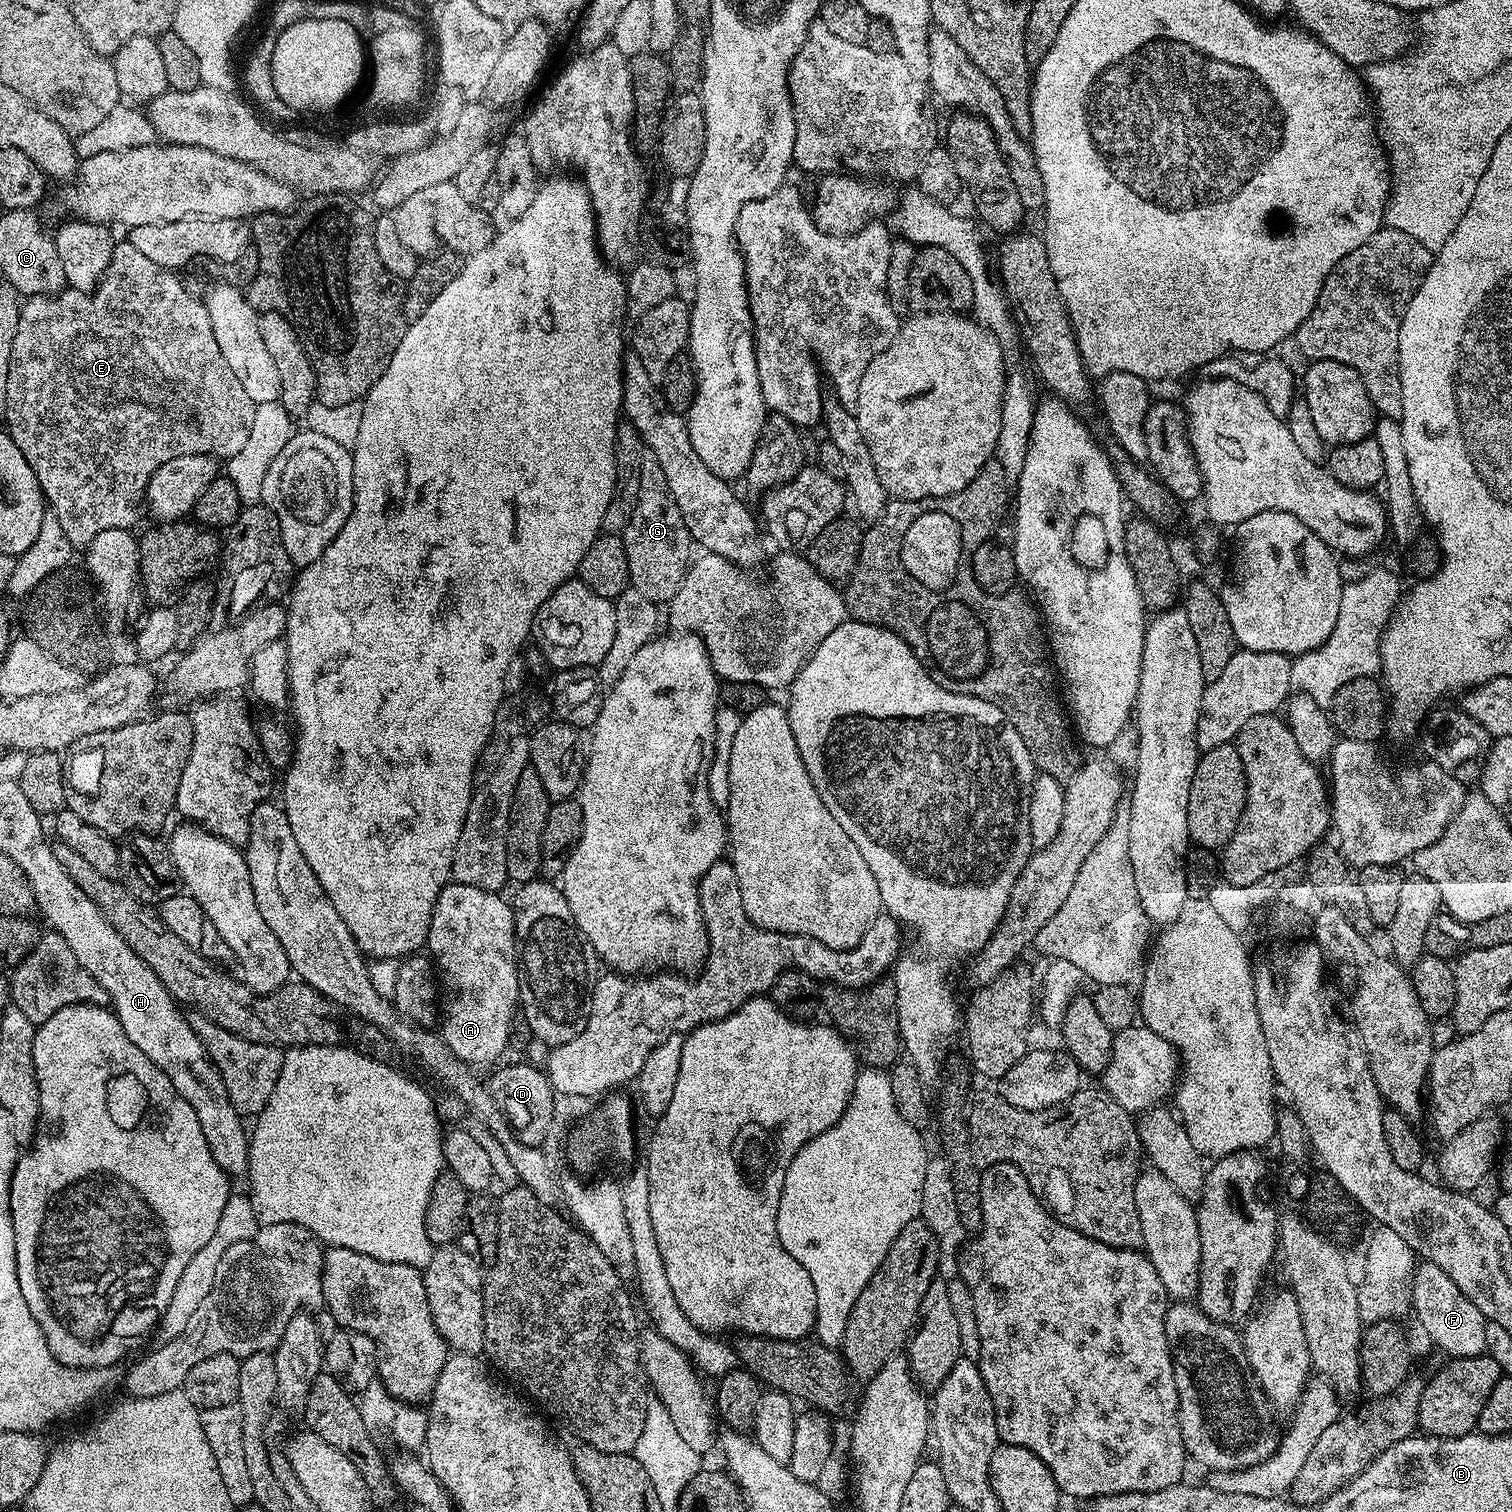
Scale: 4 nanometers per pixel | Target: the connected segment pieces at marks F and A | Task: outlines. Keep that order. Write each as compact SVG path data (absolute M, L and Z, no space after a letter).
M1424 1262L1414 1272L1410 1284L1410 1308L1416 1311L1416 1320L1424 1327L1424 1332L1445 1352L1445 1357L1482 1356L1487 1353L1486 1326L1482 1310L1454 1286L1454 1282L1438 1266Z
M449 882L438 898L428 932L426 948L446 997L442 1035L446 1046L469 1066L501 1059L499 1056L508 1048L510 1022L518 1015L520 969L516 913L504 898L499 892Z

